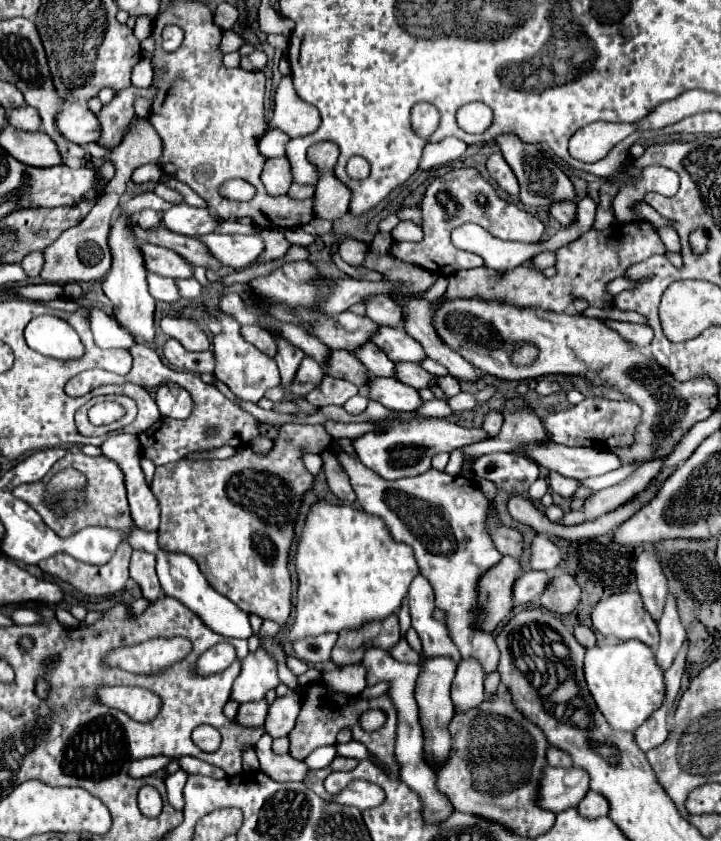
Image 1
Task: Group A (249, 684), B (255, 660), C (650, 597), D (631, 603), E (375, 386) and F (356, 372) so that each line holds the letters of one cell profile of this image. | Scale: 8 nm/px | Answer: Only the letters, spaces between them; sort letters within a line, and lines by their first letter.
A B
C
D
E
F

